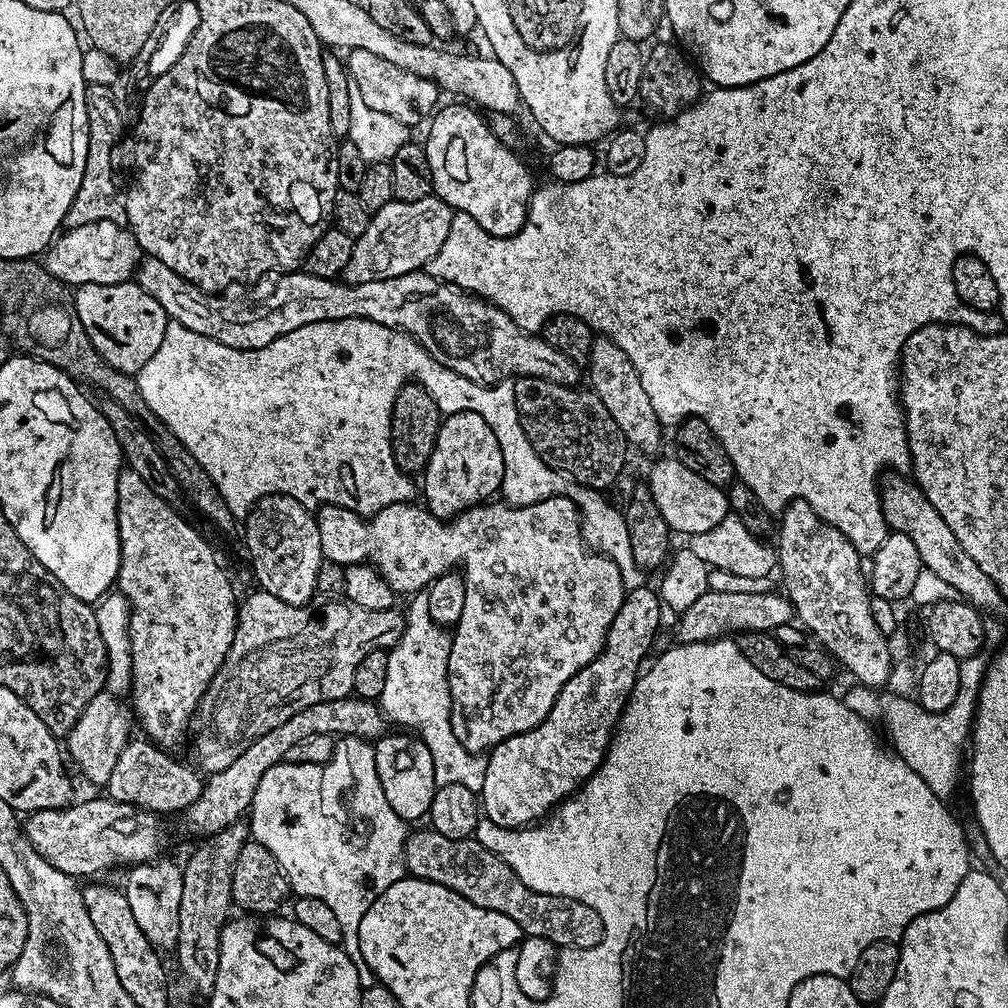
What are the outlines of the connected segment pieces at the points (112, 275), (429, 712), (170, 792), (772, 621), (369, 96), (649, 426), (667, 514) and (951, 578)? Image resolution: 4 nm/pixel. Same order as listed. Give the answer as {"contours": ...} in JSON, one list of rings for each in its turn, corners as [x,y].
{"contours":[[[[99,220],[61,231],[48,245],[42,263],[50,274],[69,287],[77,288],[127,283],[135,275],[141,258],[140,244],[125,225],[114,220]]],[[[411,597],[412,605],[403,613],[404,632],[400,641],[388,652],[386,686],[378,701],[380,711],[389,721],[405,724],[424,741],[430,758],[434,758],[434,778],[439,786],[458,783],[479,793],[488,765],[483,755],[467,752],[454,738],[452,729],[452,691],[448,689],[448,655],[452,637],[430,618],[425,597]]],[[[147,738],[129,739],[127,746],[118,754],[118,763],[110,774],[110,782],[106,785],[106,796],[109,800],[117,800],[123,804],[132,804],[135,808],[144,808],[147,812],[165,814],[164,812],[177,812],[182,814],[198,800],[204,789],[204,780],[201,773],[191,763],[183,764],[172,757],[171,751],[165,750],[152,743]]],[[[708,591],[688,610],[679,613],[676,640],[681,644],[697,644],[703,640],[718,640],[742,632],[771,632],[793,623],[794,609],[787,595],[779,591],[766,594],[726,594]]],[[[366,50],[349,51],[346,56],[346,67],[352,87],[358,90],[358,94],[362,94],[366,106],[370,106],[370,110],[378,110],[381,114],[390,114],[390,118],[398,118],[398,122],[403,124],[423,125],[441,103],[442,93],[435,82],[418,74],[410,74],[394,66],[394,62],[386,62],[386,58],[377,58]]],[[[607,336],[595,337],[592,341],[591,353],[586,361],[586,380],[590,382],[589,387],[593,391],[606,410],[609,410],[614,422],[622,430],[623,436],[629,445],[646,454],[652,454],[659,450],[662,444],[662,432],[660,424],[661,417],[656,414],[646,390],[642,387],[641,376],[634,370],[629,355],[626,354],[615,339]]],[[[678,459],[658,461],[648,472],[646,487],[673,533],[684,532],[683,535],[688,538],[694,534],[702,534],[730,515],[727,491],[721,485],[706,482],[706,478],[694,474],[694,470],[687,466],[682,466]]],[[[904,474],[888,475],[885,475],[882,480],[880,505],[884,510],[889,529],[911,538],[918,549],[921,565],[934,570],[938,578],[950,582],[950,586],[954,586],[957,597],[967,600],[969,604],[979,608],[981,613],[1000,614],[1006,604],[1005,596],[998,590],[998,586],[994,586],[994,582],[990,582],[990,578],[986,578],[986,574],[982,574],[978,562],[974,562],[974,558],[970,558],[970,554],[962,550],[962,542],[954,538],[954,530],[946,526],[942,514],[938,514],[938,510],[930,506],[930,498],[926,498],[920,485],[909,477],[908,481]]]]}

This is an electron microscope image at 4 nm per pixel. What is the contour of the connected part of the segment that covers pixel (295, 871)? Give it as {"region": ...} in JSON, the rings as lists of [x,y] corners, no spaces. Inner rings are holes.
{"region":[[[342,736],[335,741],[333,756],[326,764],[278,763],[270,766],[270,770],[262,774],[258,790],[254,790],[250,809],[251,839],[274,854],[278,866],[288,875],[289,889],[296,896],[319,898],[334,910],[338,923],[342,925],[342,947],[358,970],[361,989],[377,983],[377,979],[370,966],[366,966],[366,958],[362,958],[358,926],[362,926],[362,914],[374,906],[374,898],[378,898],[382,890],[394,886],[394,882],[404,879],[404,844],[410,835],[409,825],[394,814],[390,802],[386,802],[386,794],[382,794],[375,753],[373,741]]]}

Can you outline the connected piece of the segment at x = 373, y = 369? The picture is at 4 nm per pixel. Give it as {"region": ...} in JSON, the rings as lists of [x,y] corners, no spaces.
{"region":[[[342,318],[341,320],[314,322],[310,326],[302,326],[298,330],[290,330],[290,334],[282,334],[282,338],[270,342],[268,346],[262,346],[261,349],[231,349],[230,346],[222,345],[221,342],[215,341],[214,338],[194,333],[193,330],[188,330],[186,326],[180,325],[178,321],[169,319],[166,326],[166,334],[162,338],[162,346],[158,346],[154,358],[150,358],[150,362],[146,362],[146,366],[142,366],[142,370],[136,376],[136,384],[140,387],[140,393],[146,402],[146,406],[150,406],[150,410],[154,410],[154,414],[158,414],[160,421],[176,435],[178,442],[182,442],[182,446],[186,446],[186,450],[190,450],[190,454],[194,454],[194,458],[198,458],[198,462],[206,470],[206,474],[212,479],[214,486],[218,486],[218,490],[224,499],[224,505],[228,507],[233,517],[236,518],[247,517],[253,504],[257,504],[264,496],[273,496],[275,492],[295,494],[305,502],[316,500],[315,502],[320,504],[346,506],[365,518],[375,516],[376,513],[381,512],[383,508],[391,504],[411,501],[415,497],[412,496],[415,492],[417,495],[417,485],[416,488],[412,485],[413,477],[409,473],[400,471],[400,468],[395,464],[394,454],[391,452],[391,408],[394,406],[395,396],[400,388],[409,382],[415,382],[424,387],[426,392],[430,394],[430,397],[434,398],[438,410],[444,416],[452,416],[456,412],[477,412],[486,418],[488,429],[492,431],[492,435],[498,438],[500,449],[502,450],[504,477],[500,483],[500,492],[507,503],[511,505],[533,504],[534,502],[542,502],[546,498],[569,496],[576,503],[576,507],[580,509],[580,529],[584,535],[585,542],[588,543],[588,547],[594,552],[603,552],[606,558],[610,558],[615,562],[619,573],[622,574],[625,591],[629,592],[645,587],[646,580],[644,580],[644,576],[646,576],[646,572],[645,569],[636,567],[634,562],[634,553],[630,550],[630,534],[626,530],[623,511],[619,507],[614,508],[608,504],[607,498],[604,497],[607,495],[603,491],[595,488],[585,488],[583,484],[576,483],[575,480],[565,476],[557,468],[550,467],[536,453],[534,446],[528,441],[520,425],[520,415],[514,402],[512,384],[501,382],[489,386],[486,384],[476,384],[473,380],[462,378],[462,374],[442,366],[442,362],[433,360],[432,355],[413,336],[409,336],[407,332],[400,332],[397,328],[382,326],[378,322],[370,322],[362,318]]]}

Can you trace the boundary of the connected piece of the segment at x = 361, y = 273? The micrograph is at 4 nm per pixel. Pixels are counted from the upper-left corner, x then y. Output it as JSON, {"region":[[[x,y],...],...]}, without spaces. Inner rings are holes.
{"region":[[[437,196],[418,198],[418,202],[391,200],[382,210],[372,213],[366,234],[355,237],[350,250],[350,262],[342,277],[345,284],[378,282],[382,278],[398,278],[402,274],[421,271],[442,250],[454,210]]]}

